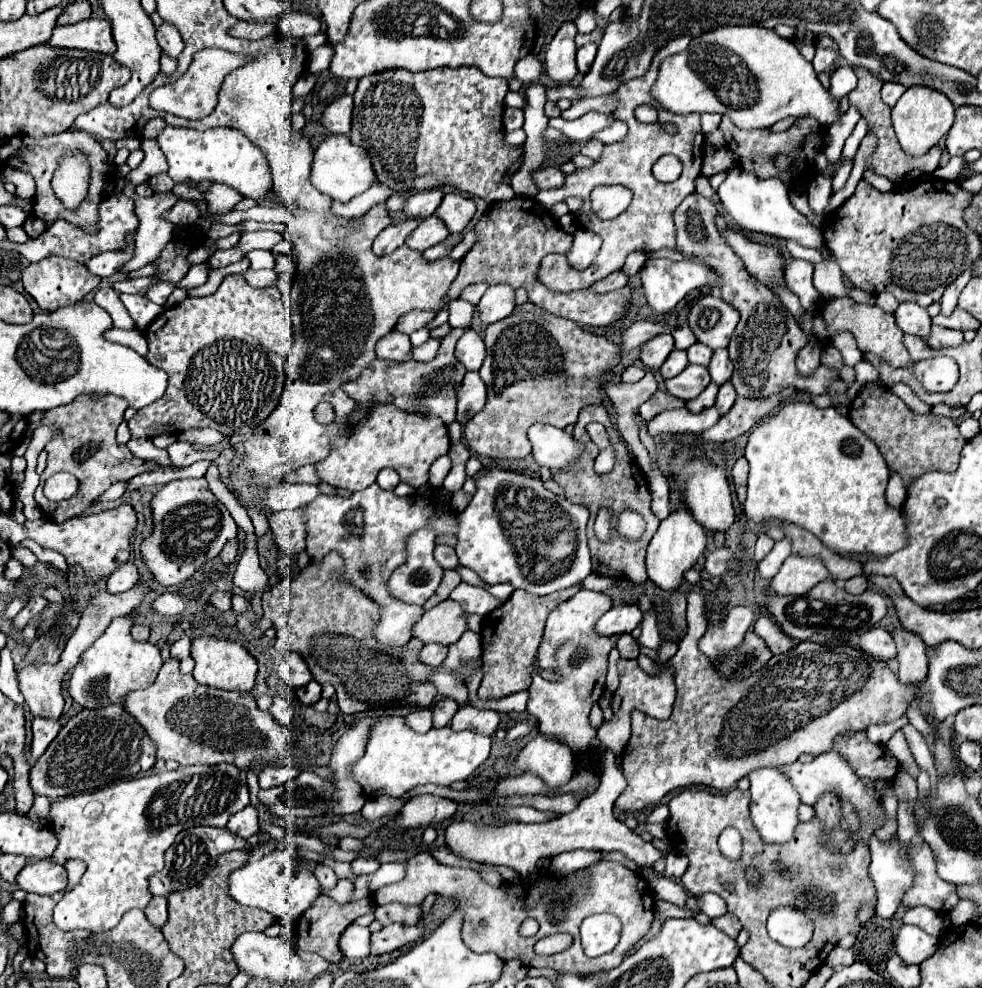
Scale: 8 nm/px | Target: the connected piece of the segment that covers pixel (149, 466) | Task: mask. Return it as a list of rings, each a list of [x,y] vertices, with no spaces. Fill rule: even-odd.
[[[79,396],[79,400],[73,400],[67,406],[57,406],[45,412],[42,425],[51,425],[59,428],[59,434],[53,436],[47,446],[47,468],[41,474],[41,484],[35,490],[35,500],[39,508],[55,522],[65,522],[67,518],[79,516],[85,508],[89,508],[97,496],[101,496],[111,484],[115,482],[125,482],[131,480],[133,476],[145,474],[157,466],[153,460],[139,460],[135,458],[127,446],[117,444],[115,440],[115,430],[117,424],[123,420],[125,412],[125,400],[119,396],[99,396],[99,398],[89,398],[89,396]],[[57,472],[69,472],[79,480],[79,490],[67,500],[67,504],[57,504],[45,498],[43,494],[43,484],[49,476]]]

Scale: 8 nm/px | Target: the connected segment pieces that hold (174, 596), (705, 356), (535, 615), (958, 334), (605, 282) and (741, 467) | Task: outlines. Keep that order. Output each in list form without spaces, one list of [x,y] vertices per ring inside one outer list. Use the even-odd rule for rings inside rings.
[[[165,592],[153,602],[153,610],[159,612],[161,616],[177,616],[179,612],[185,610],[185,602],[189,598],[177,592]]]
[[[695,342],[695,344],[687,350],[687,354],[689,354],[689,362],[691,362],[691,364],[707,366],[707,364],[709,364],[709,360],[711,360],[713,350],[711,350],[711,348],[707,348],[707,346],[705,346],[705,344],[701,344],[701,342]]]
[[[575,584],[571,588],[547,594],[547,596],[535,596],[525,590],[515,590],[511,598],[491,614],[483,618],[483,680],[479,686],[479,698],[485,700],[497,700],[505,698],[509,694],[527,690],[531,686],[531,674],[537,664],[537,648],[543,636],[545,620],[549,612],[569,600],[573,594],[581,590],[581,584]]]
[[[933,326],[927,344],[931,348],[947,348],[947,346],[957,346],[963,342],[963,332],[961,330],[947,330],[943,326]]]
[[[617,270],[617,272],[613,272],[613,274],[609,274],[609,276],[601,278],[601,280],[597,280],[597,282],[591,284],[589,288],[595,292],[606,293],[613,292],[613,290],[619,290],[619,288],[623,288],[625,284],[627,284],[627,276],[625,276],[625,272]]]
[[[739,458],[733,466],[733,486],[735,486],[735,492],[737,492],[737,498],[739,502],[743,504],[745,500],[745,490],[747,490],[747,474],[749,474],[749,464],[745,458]]]

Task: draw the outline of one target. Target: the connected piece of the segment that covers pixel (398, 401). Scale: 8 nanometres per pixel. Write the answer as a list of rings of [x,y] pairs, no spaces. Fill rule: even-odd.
[[[453,328],[442,338],[439,354],[431,362],[395,362],[395,360],[379,360],[375,358],[355,380],[345,382],[341,388],[345,394],[349,394],[357,402],[391,402],[397,408],[405,412],[419,412],[419,414],[431,414],[445,420],[445,424],[451,424],[455,420],[455,390],[463,382],[465,366],[455,358],[455,344],[465,334],[465,328]]]

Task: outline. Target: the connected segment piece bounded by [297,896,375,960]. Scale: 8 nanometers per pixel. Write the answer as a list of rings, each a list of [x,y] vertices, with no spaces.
[[[319,896],[309,908],[307,912],[303,912],[303,916],[299,918],[297,924],[297,946],[305,952],[315,952],[319,956],[323,956],[325,960],[341,960],[343,954],[339,950],[339,936],[341,932],[355,922],[359,916],[373,912],[375,910],[375,902],[373,898],[363,898],[359,902],[349,902],[349,904],[337,904],[335,900],[331,900],[329,896]]]

